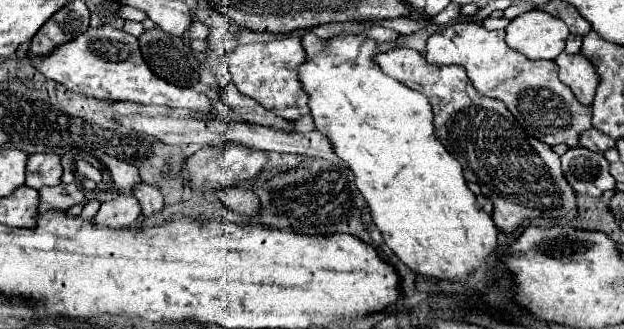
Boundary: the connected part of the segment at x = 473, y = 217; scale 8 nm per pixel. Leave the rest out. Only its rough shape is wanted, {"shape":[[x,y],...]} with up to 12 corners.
{"shape":[[397,31],[301,65],[315,127],[385,245],[425,279],[493,285],[499,227],[425,95],[373,63]]}

